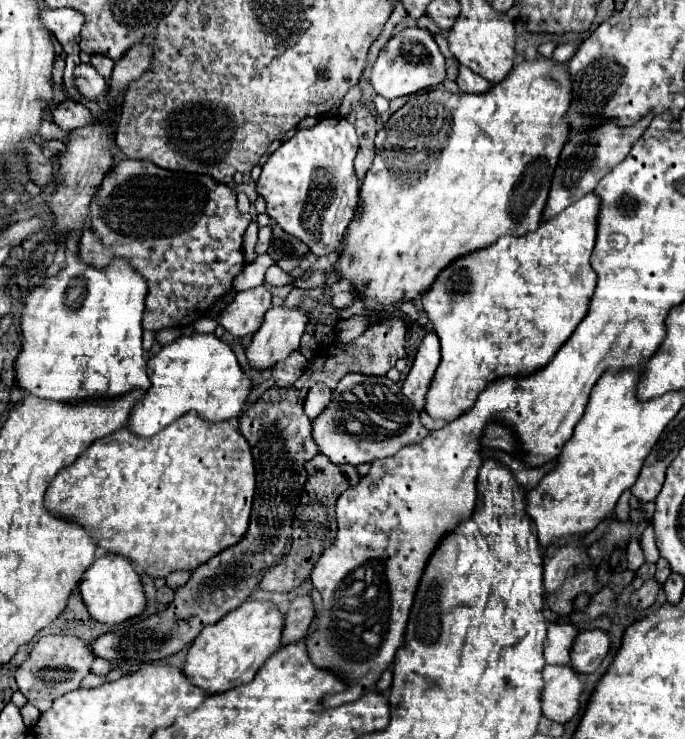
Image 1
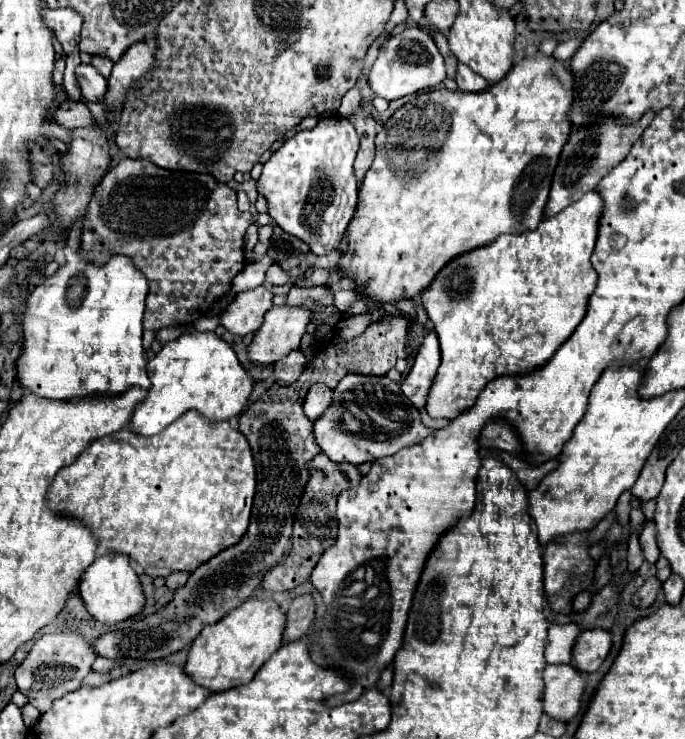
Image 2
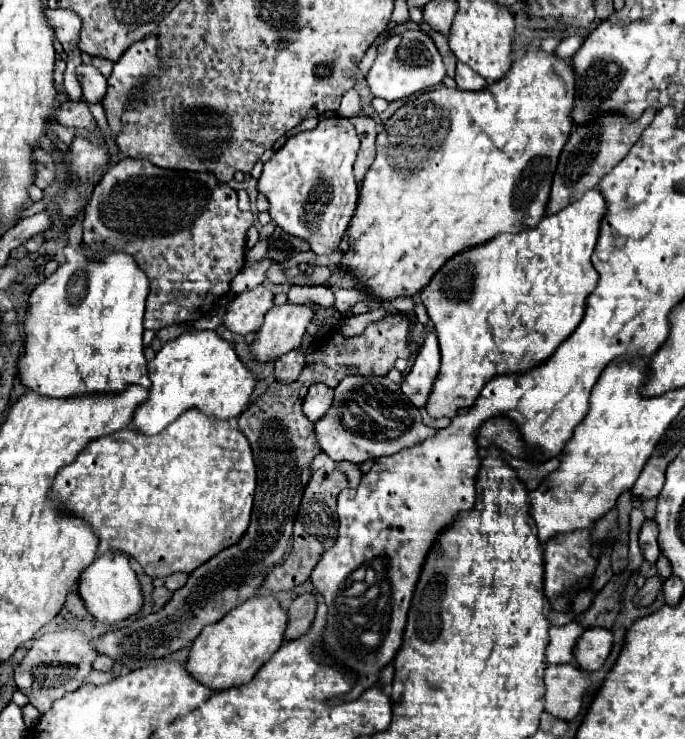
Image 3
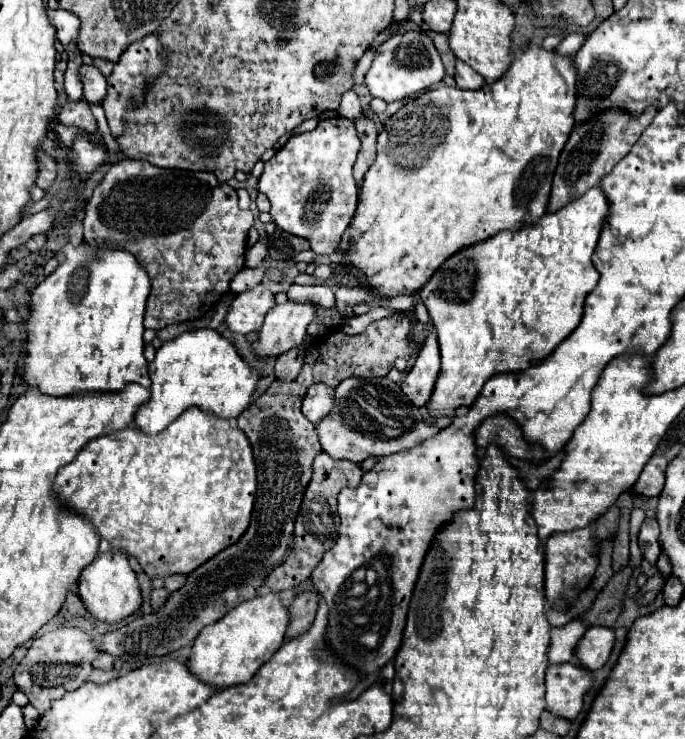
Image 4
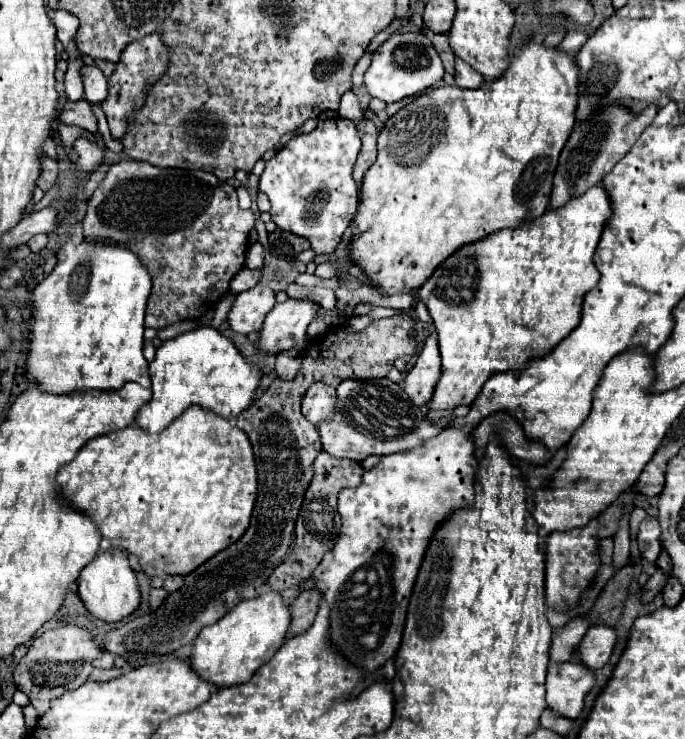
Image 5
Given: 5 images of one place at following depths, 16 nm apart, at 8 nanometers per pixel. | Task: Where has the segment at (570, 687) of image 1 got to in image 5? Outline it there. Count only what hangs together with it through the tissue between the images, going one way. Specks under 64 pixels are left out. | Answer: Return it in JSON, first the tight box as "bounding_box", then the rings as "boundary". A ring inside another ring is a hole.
{"bounding_box":[546,664,594,718],"boundary":[[[552,664],[546,672],[546,706],[558,716],[578,718],[584,696],[594,686],[594,674],[582,664]]]}

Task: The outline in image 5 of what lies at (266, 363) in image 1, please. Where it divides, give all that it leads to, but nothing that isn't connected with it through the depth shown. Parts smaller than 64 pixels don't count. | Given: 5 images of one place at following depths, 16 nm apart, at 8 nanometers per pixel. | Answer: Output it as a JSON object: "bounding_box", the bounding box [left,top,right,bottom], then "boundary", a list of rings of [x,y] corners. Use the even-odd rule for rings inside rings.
{"bounding_box":[256,300,318,354],"boundary":[[[286,300],[276,304],[260,330],[260,340],[256,342],[262,354],[280,354],[292,348],[302,348],[306,340],[306,328],[318,312],[318,304],[310,300]]]}

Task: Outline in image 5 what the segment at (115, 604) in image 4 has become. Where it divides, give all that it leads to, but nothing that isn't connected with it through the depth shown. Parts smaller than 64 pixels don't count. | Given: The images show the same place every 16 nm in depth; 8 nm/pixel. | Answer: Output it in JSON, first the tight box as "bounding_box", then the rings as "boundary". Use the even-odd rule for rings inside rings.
{"bounding_box":[78,548,140,622],"boundary":[[[110,548],[98,554],[78,578],[78,594],[86,606],[86,610],[104,622],[120,622],[122,618],[130,616],[140,606],[140,590],[134,576],[134,570],[128,564],[128,554],[120,548]]]}

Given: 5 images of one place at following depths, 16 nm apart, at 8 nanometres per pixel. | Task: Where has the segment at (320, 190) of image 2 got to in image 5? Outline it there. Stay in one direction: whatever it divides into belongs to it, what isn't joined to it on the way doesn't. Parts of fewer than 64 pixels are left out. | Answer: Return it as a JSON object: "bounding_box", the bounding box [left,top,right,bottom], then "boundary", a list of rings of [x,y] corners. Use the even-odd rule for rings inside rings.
{"bounding_box":[258,118,360,254],"boundary":[[[328,118],[320,120],[318,126],[308,134],[294,136],[282,150],[278,150],[268,162],[260,176],[258,190],[264,192],[272,204],[270,216],[278,228],[302,236],[312,244],[316,254],[330,254],[340,244],[342,234],[350,226],[356,208],[358,208],[358,186],[352,178],[352,166],[360,152],[360,138],[352,120],[346,118]]]}

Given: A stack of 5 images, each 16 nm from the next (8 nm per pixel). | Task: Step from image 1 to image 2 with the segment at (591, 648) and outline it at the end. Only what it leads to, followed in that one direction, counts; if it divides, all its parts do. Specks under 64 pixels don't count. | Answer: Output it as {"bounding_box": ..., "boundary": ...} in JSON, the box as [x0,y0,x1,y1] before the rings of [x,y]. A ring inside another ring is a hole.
{"bounding_box":[572,628,612,672],"boundary":[[[596,628],[582,632],[572,646],[572,664],[576,664],[576,668],[580,668],[582,672],[596,672],[604,662],[610,644],[612,638],[606,630]]]}

